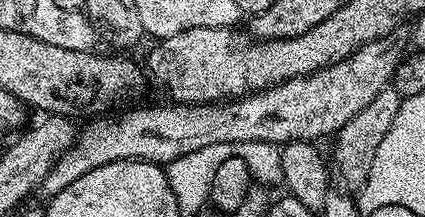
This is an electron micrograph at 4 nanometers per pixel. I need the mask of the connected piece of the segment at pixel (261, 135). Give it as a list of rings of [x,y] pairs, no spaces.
[[[385,37],[382,39],[376,39],[374,42],[368,42],[366,46],[359,47],[352,53],[350,58],[343,59],[337,63],[332,63],[328,67],[323,67],[321,71],[316,71],[313,75],[302,75],[299,79],[288,79],[284,83],[278,83],[274,87],[268,87],[264,91],[254,91],[251,95],[242,95],[239,97],[229,98],[227,101],[221,101],[219,103],[186,103],[183,105],[168,105],[172,107],[142,107],[134,111],[128,112],[126,115],[120,115],[117,119],[100,119],[104,117],[96,117],[92,124],[85,129],[84,132],[75,136],[74,142],[59,159],[56,160],[56,164],[50,169],[50,173],[46,173],[46,177],[42,182],[38,184],[39,194],[44,194],[44,197],[51,197],[62,193],[62,189],[66,189],[70,185],[74,185],[74,181],[78,181],[78,177],[82,177],[86,173],[90,173],[90,169],[98,169],[102,165],[110,165],[111,163],[117,163],[123,159],[142,159],[145,163],[159,163],[161,165],[167,165],[173,163],[178,157],[186,157],[190,153],[194,153],[198,149],[202,149],[206,145],[218,145],[219,143],[238,143],[245,145],[252,141],[264,141],[277,143],[279,145],[285,145],[292,140],[311,140],[319,141],[323,135],[328,137],[335,136],[336,132],[342,129],[346,121],[350,120],[354,114],[361,112],[366,107],[368,99],[364,97],[371,97],[379,93],[380,90],[387,88],[391,84],[394,72],[397,69],[398,64],[402,58],[402,50],[400,51],[399,45],[394,42],[393,38]]]

